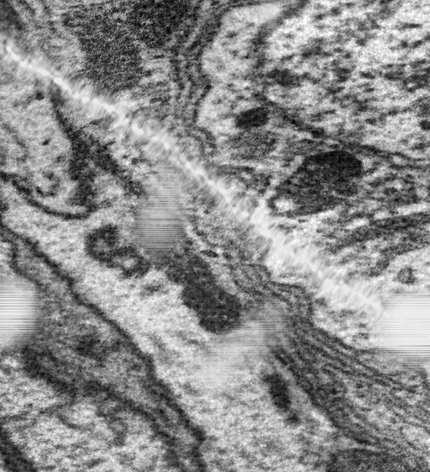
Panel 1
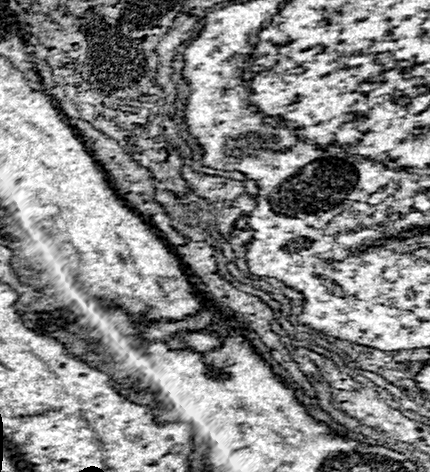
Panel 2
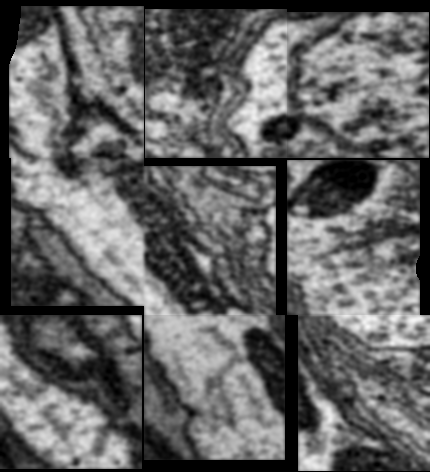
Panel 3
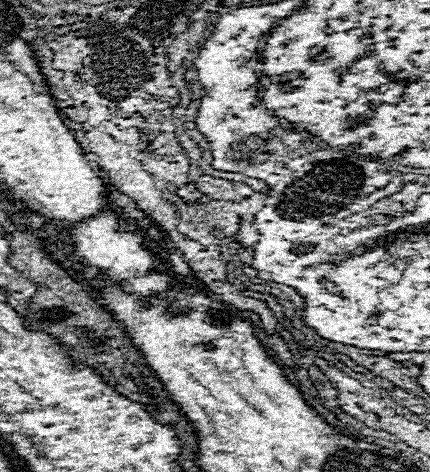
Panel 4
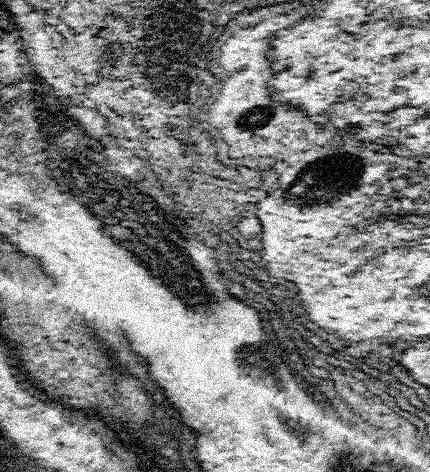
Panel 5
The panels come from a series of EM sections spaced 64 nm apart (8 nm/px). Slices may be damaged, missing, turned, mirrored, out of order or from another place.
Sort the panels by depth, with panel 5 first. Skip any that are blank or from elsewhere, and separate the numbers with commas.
5, 3, 1, 4, 2

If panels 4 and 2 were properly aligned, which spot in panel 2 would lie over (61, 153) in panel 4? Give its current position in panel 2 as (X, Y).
(56, 148)

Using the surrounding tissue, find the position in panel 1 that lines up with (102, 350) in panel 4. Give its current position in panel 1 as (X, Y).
(108, 354)

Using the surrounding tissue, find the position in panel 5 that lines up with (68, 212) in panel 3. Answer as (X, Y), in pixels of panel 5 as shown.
(39, 234)

